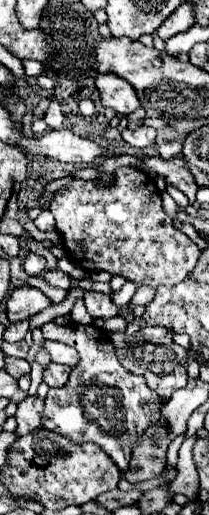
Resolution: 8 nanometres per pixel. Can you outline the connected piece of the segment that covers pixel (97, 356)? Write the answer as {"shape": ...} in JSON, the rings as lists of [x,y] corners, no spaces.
{"shape":[[[47,322],[41,326],[43,336],[47,340],[67,342],[79,352],[79,362],[71,370],[71,378],[67,380],[67,386],[49,388],[49,394],[45,398],[41,426],[51,432],[63,434],[79,444],[81,442],[99,444],[111,456],[111,460],[119,466],[119,470],[125,472],[129,468],[135,440],[151,424],[151,418],[155,416],[163,400],[153,388],[147,386],[147,380],[143,376],[127,372],[119,364],[111,342],[95,336],[91,328],[95,326],[91,324],[89,326],[81,326],[81,324],[59,326],[55,322]]]}

